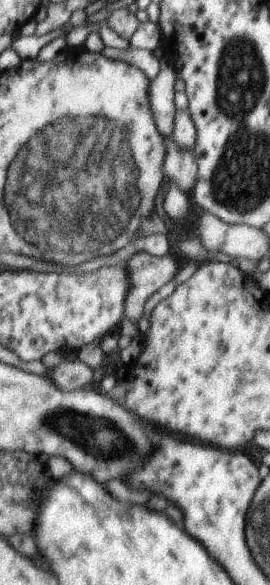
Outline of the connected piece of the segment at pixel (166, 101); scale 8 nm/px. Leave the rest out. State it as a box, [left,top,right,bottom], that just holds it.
[151,58,179,139]

